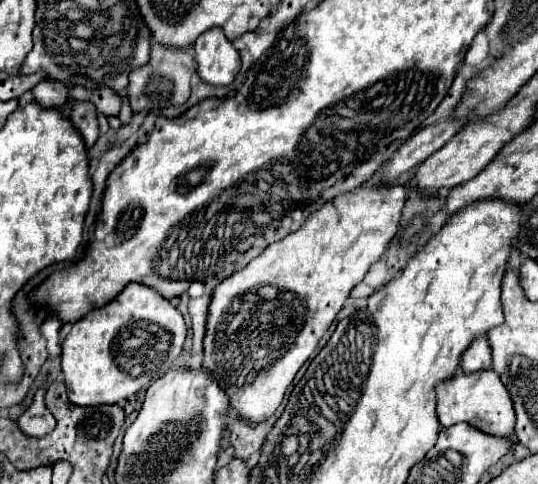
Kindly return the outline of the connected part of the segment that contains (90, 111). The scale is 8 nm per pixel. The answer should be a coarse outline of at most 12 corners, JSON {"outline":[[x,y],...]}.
{"outline":[[72,102],[74,126],[86,146],[100,136],[96,106]]}

